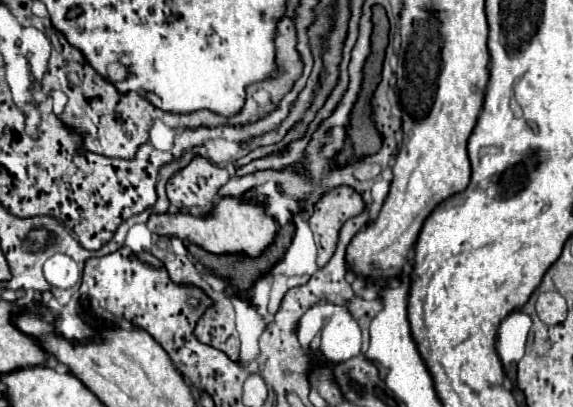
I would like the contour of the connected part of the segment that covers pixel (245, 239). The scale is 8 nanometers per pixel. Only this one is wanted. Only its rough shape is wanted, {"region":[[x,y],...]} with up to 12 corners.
{"region":[[220,198],[210,218],[150,216],[150,232],[250,258],[274,242],[256,202]]}

